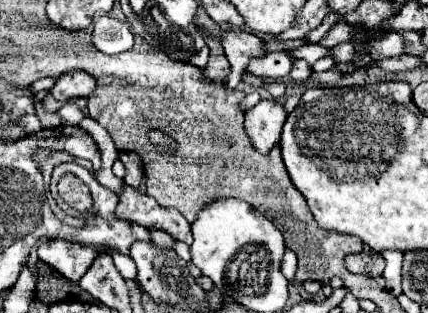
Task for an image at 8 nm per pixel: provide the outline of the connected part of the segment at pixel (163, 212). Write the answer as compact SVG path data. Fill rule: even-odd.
M124 187L116 215L118 219L124 219L124 221L162 229L170 233L174 239L180 239L186 245L192 245L190 223L180 215L180 211L164 209L150 195L140 195L132 187Z

